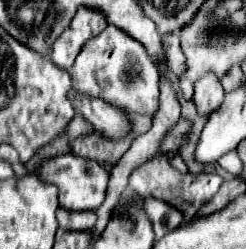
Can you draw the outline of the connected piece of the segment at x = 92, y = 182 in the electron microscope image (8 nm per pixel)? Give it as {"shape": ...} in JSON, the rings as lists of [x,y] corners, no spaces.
{"shape":[[[62,153],[58,157],[42,161],[42,165],[38,165],[36,169],[36,175],[42,177],[42,181],[58,187],[58,205],[62,209],[74,209],[74,211],[96,211],[106,197],[110,179],[110,173],[102,169],[100,163],[76,157],[72,153]]]}

